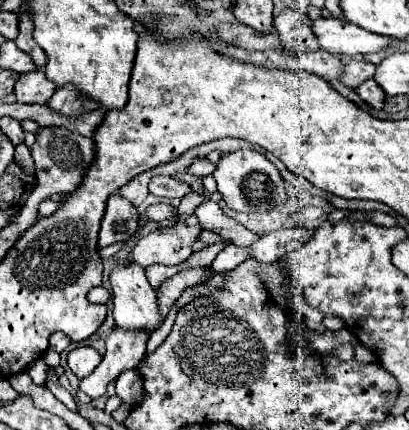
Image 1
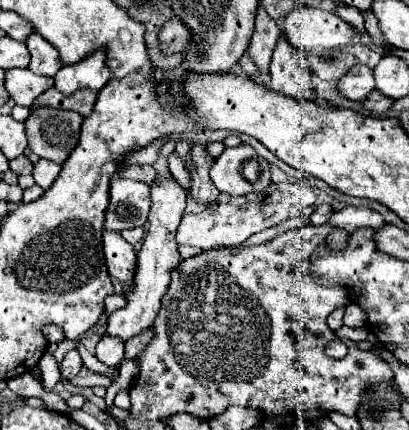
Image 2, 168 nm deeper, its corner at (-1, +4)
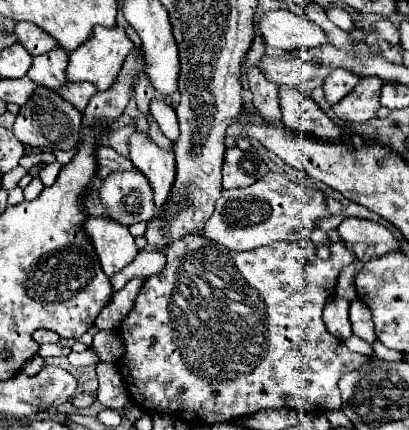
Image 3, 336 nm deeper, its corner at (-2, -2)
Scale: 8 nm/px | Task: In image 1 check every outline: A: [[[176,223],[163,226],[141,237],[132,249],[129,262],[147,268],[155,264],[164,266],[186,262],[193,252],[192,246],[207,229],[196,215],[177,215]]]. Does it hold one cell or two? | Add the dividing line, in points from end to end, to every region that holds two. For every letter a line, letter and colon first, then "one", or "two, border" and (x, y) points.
A: one

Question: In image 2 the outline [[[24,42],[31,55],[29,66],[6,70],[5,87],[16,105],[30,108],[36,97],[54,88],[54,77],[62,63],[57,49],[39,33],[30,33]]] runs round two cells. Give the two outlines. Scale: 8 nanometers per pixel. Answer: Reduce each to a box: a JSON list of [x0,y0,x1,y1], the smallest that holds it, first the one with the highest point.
[[24,32,62,78],[5,68,54,108]]

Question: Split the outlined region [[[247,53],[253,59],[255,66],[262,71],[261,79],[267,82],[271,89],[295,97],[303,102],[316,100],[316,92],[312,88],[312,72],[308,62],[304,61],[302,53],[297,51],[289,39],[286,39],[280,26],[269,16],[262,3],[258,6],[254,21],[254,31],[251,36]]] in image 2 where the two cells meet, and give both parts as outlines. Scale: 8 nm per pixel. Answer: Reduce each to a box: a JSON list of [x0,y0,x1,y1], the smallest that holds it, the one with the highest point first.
[[247,3,282,81],[268,34,316,102]]

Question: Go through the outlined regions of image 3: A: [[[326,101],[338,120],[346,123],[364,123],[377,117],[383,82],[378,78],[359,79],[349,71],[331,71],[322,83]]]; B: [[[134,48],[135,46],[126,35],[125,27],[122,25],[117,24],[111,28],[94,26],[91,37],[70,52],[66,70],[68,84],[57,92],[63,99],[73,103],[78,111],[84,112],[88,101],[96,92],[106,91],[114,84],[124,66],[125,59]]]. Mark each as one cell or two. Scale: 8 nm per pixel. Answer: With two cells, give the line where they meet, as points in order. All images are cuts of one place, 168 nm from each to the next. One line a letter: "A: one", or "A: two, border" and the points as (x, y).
A: two, border (359, 79), (344, 97), (332, 105)
B: two, border (68, 84), (70, 82), (88, 81), (99, 91)

